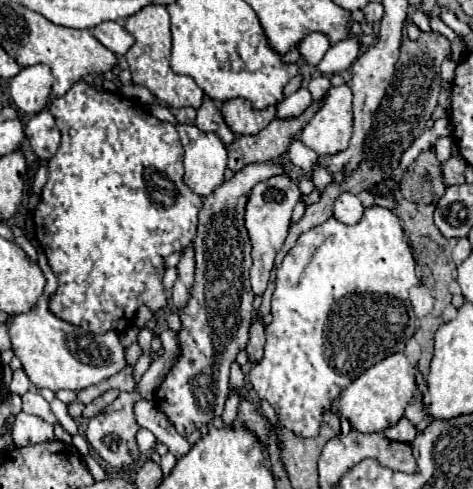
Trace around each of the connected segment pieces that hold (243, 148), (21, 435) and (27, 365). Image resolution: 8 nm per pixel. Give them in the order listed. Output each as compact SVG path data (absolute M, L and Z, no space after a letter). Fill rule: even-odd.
M312 104L306 112L294 120L272 120L264 130L254 136L238 136L228 148L228 168L232 172L242 170L248 164L270 162L284 154L292 138L310 122L320 104Z
M20 412L14 420L12 438L16 446L34 446L34 444L50 442L54 434L52 434L52 426L48 426L48 422L44 422L42 418Z
M44 252L39 255L37 263L46 278L42 298L38 300L32 312L10 316L6 320L12 350L20 358L22 368L30 382L36 388L50 388L52 392L56 390L78 392L120 372L124 368L124 348L118 342L118 334L114 330L108 330L104 334L92 334L54 316L48 308L48 298L58 288L58 281L48 265Z

